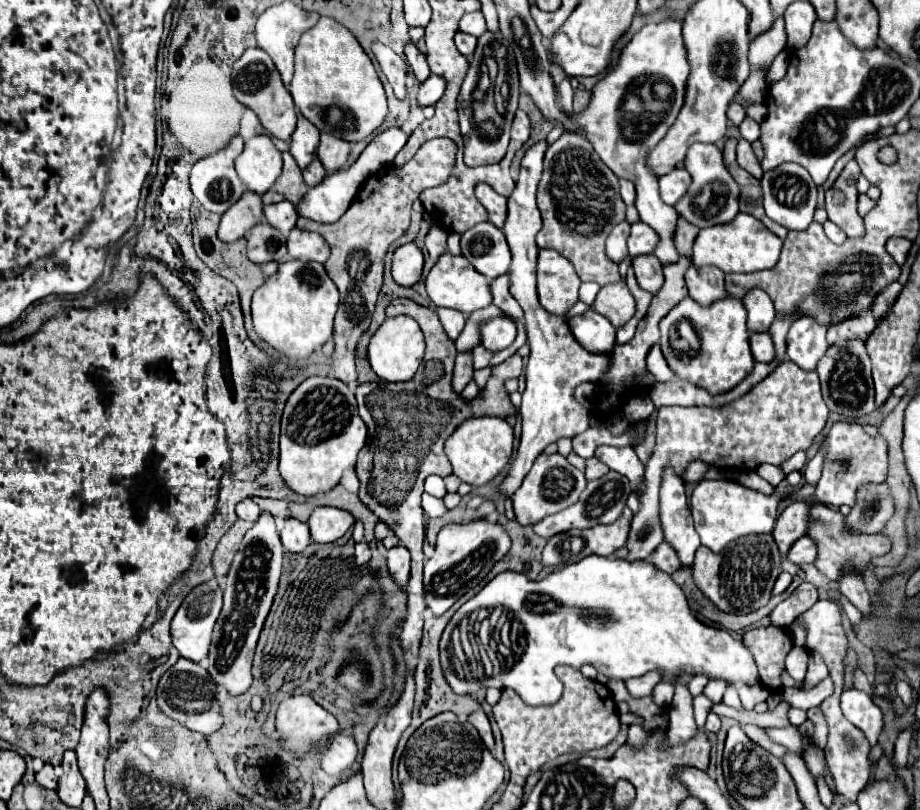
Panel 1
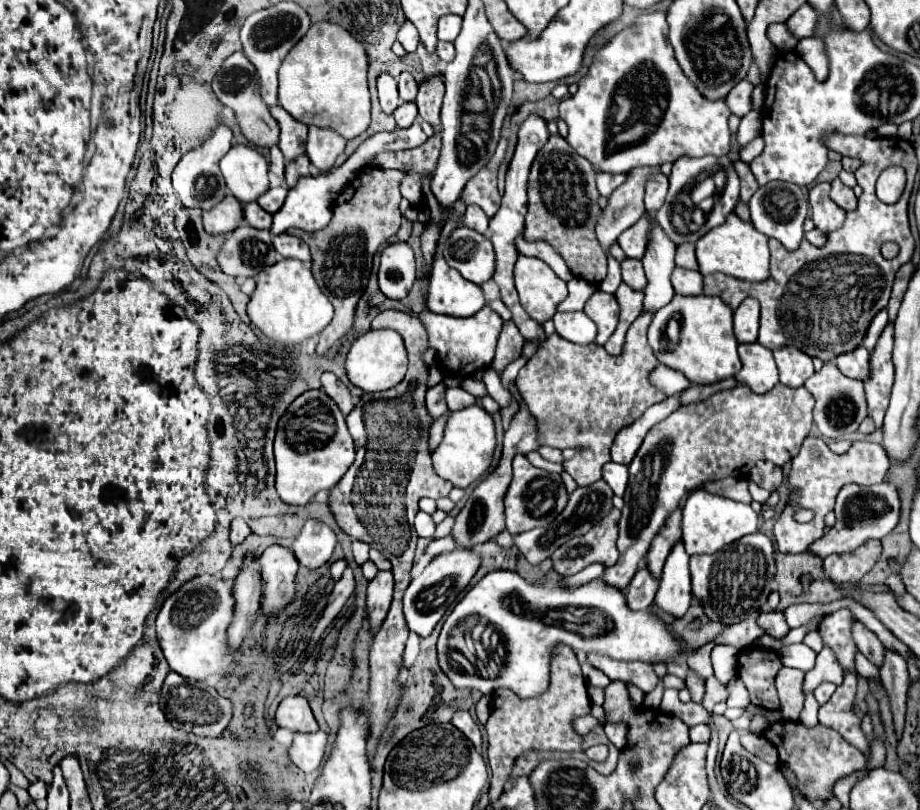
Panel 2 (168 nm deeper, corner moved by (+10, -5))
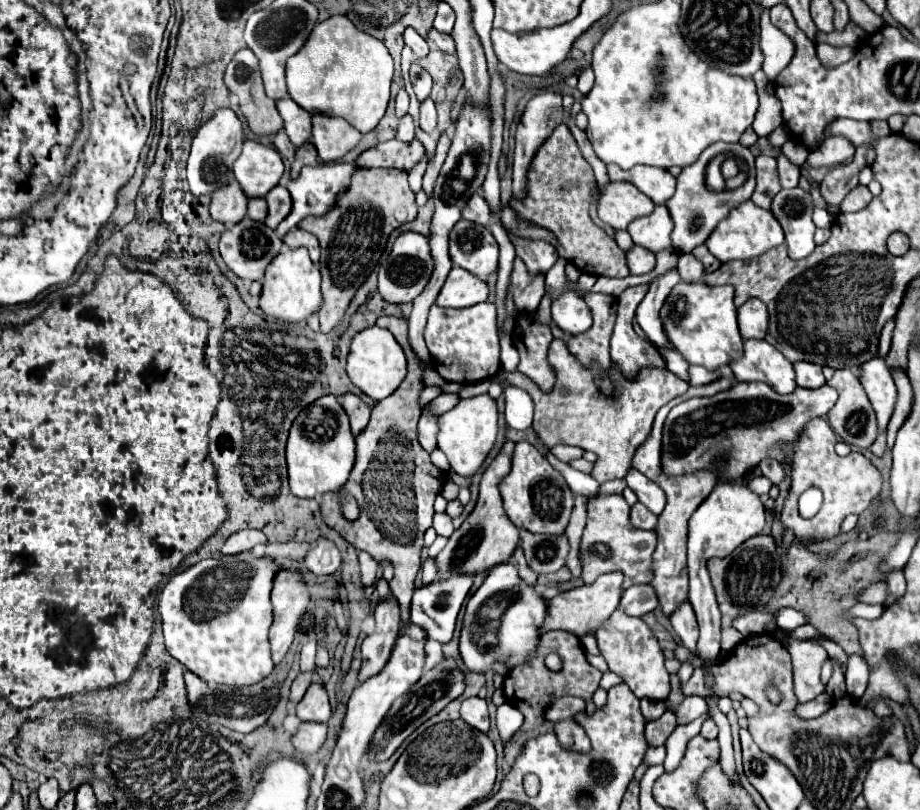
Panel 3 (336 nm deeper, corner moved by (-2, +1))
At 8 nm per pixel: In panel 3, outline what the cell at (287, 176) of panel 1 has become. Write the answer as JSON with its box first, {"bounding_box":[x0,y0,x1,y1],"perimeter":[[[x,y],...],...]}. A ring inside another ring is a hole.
{"bounding_box":[274,130,296,162],"perimeter":[[[280,130],[280,132],[274,136],[274,146],[276,146],[276,150],[278,150],[284,158],[288,158],[288,162],[294,160],[296,148],[294,148],[292,142],[286,138],[286,132],[284,132],[284,130]]]}

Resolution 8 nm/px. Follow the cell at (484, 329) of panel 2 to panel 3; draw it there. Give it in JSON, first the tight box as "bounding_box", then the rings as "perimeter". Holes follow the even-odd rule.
{"bounding_box":[424,302,500,384],"perimeter":[[[482,302],[478,306],[462,310],[444,310],[432,306],[428,314],[428,324],[424,330],[426,346],[434,358],[434,368],[448,382],[472,384],[478,380],[492,380],[500,366],[500,340],[496,324],[496,304]]]}

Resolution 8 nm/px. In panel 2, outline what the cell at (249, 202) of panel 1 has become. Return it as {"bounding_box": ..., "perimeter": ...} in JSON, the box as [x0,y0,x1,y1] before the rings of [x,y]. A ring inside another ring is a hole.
{"bounding_box":[202,194,242,234],"perimeter":[[[226,194],[224,200],[218,202],[212,210],[202,212],[202,222],[208,234],[228,234],[242,220],[242,204],[232,194]]]}

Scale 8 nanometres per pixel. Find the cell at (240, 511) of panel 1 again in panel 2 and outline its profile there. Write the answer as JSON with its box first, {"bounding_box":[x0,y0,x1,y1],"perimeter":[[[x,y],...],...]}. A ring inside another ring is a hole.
{"bounding_box":[230,518,250,546],"perimeter":[[[236,518],[236,520],[232,522],[232,528],[230,528],[230,542],[232,542],[232,546],[242,544],[248,536],[250,536],[248,524],[246,524],[242,518]]]}

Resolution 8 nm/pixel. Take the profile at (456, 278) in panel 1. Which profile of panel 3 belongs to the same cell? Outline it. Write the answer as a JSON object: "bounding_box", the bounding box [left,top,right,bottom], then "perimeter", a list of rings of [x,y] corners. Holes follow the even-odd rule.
{"bounding_box":[436,266,488,308],"perimeter":[[[452,266],[436,304],[444,308],[468,308],[488,300],[488,284],[460,266]]]}

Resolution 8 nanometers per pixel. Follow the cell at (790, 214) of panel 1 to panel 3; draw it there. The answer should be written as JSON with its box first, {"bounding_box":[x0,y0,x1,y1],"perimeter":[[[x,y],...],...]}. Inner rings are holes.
{"bounding_box":[772,186,816,260],"perimeter":[[[800,186],[790,190],[780,190],[772,200],[772,214],[780,222],[788,254],[792,260],[802,260],[814,250],[814,232],[816,226],[812,222],[812,196],[808,190]]]}

